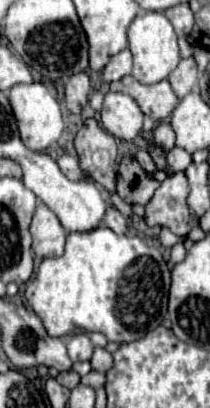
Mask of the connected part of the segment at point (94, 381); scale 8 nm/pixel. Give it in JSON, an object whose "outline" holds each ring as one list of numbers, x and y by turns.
{"outline":[[89,371,85,377,81,377,81,383,89,385,89,387,93,387,97,391,97,389,101,389,105,385,105,375,99,373,99,371]]}

